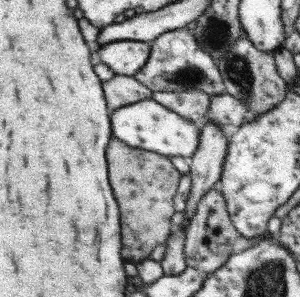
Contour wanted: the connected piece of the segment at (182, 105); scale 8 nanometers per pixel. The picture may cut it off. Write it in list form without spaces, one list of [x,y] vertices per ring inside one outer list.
[[[186,89],[178,92],[152,91],[150,99],[200,125],[205,122],[211,103],[211,95],[200,89]]]

